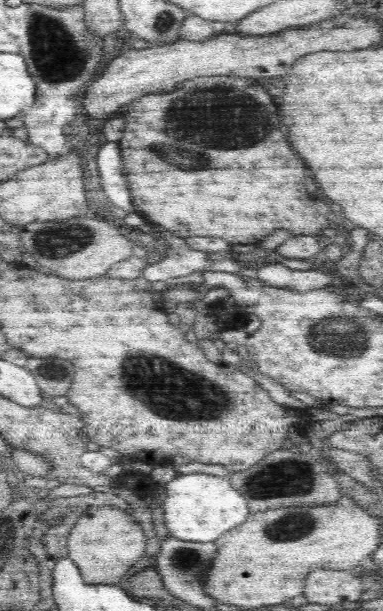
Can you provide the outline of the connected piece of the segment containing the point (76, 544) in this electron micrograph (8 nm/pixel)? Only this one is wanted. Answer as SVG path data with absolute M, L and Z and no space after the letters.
M92 507L81 515L67 539L67 557L78 566L82 580L91 584L116 584L132 572L134 563L146 554L146 535L132 514L116 507Z

